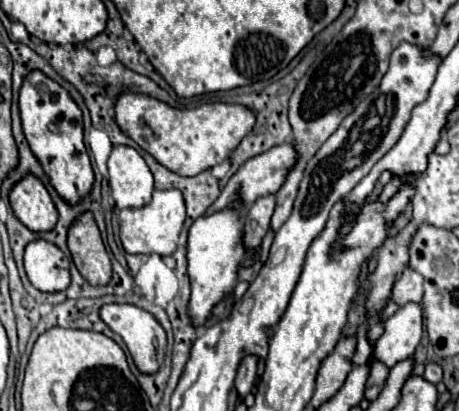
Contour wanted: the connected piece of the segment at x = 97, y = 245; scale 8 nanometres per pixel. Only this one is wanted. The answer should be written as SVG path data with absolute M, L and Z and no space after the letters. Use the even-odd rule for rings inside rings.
M82 212L68 228L68 248L80 274L92 286L108 284L112 266L92 212Z

